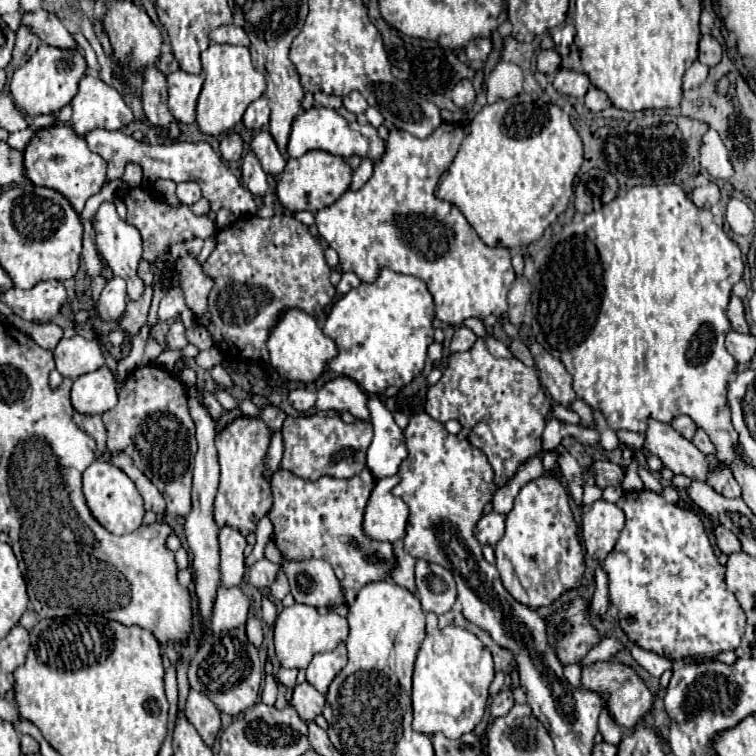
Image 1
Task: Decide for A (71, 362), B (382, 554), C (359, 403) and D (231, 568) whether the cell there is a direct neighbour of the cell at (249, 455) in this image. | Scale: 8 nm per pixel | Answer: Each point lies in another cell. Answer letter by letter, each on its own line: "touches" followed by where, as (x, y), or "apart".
A: apart
B: touches (271, 497)
C: apart
D: touches (233, 528)

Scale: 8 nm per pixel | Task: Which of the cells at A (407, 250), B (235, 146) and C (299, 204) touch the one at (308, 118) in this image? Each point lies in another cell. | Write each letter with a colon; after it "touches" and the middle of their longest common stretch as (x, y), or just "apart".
A: touches (382, 152)
B: apart
C: touches (321, 150)

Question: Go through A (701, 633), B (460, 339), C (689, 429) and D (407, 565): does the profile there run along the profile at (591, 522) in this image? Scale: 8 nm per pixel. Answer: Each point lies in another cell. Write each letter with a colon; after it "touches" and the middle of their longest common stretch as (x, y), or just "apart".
A: touches (619, 533)
B: apart
C: apart
D: apart

